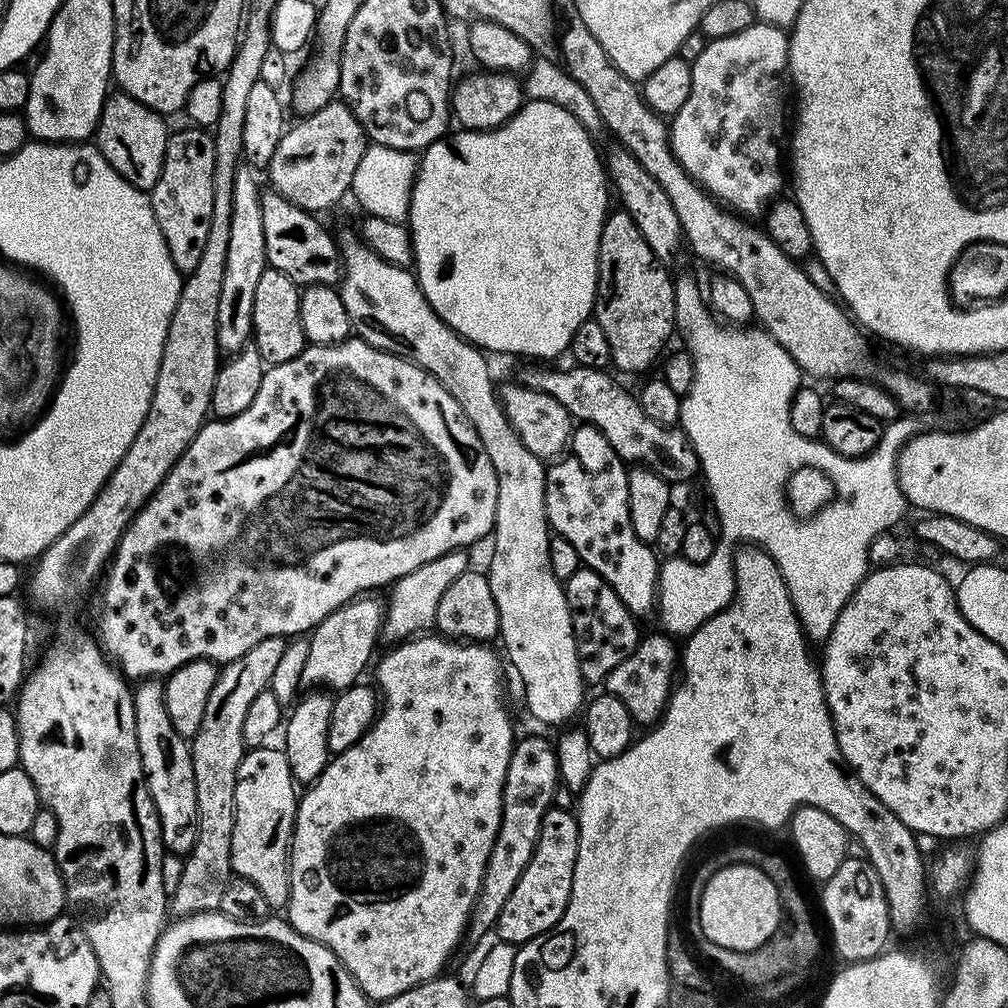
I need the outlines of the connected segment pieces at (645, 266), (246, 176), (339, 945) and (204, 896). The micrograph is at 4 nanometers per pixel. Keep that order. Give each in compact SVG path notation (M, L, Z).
M623 210L609 211L604 217L602 238L598 246L594 319L598 326L602 326L606 342L610 342L611 367L617 368L617 373L644 372L656 359L657 363L669 347L668 339L671 338L672 332L674 333L676 323L676 285L673 277L668 276L671 276L669 269L665 268L662 262L658 262L654 250L650 250L650 242L646 242L646 238L642 238L642 230L634 226L634 218L630 218L630 214Z
M241 166L234 174L234 202L230 214L230 247L226 249L226 274L222 278L222 295L218 297L218 346L221 353L240 352L252 339L254 293L264 269L269 267L266 258L266 234L262 234L260 193L257 173L251 167Z
M421 634L389 648L392 649L381 660L379 657L374 664L377 680L375 683L383 700L376 723L356 744L351 744L346 751L333 755L324 773L305 791L308 793L299 797L288 858L288 923L298 934L329 948L372 1002L389 1000L416 984L435 980L445 971L444 963L451 958L452 951L460 944L460 939L465 939L468 922L472 918L472 908L482 886L484 867L490 858L490 850L494 850L494 838L498 838L506 766L510 766L514 743L512 716L508 713L507 702L504 701L501 657L498 652L496 657L492 646L484 642L461 642L439 634Z
M283 636L266 638L254 646L254 650L246 650L242 658L234 658L229 664L219 669L214 690L210 690L210 702L206 702L206 714L202 714L202 726L198 726L198 734L191 737L192 757L194 758L194 778L198 786L198 834L191 852L183 857L184 869L182 878L178 878L178 886L170 894L170 912L173 917L193 916L199 912L215 912L222 902L222 893L233 880L232 863L230 862L230 842L234 834L234 790L238 766L245 754L242 738L242 721L246 718L246 706L258 698L271 685L274 669L282 659L286 640Z

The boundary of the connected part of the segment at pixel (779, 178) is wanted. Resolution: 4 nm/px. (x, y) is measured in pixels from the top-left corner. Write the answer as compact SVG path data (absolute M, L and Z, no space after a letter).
M757 22L746 30L738 30L738 34L708 40L706 50L691 61L690 98L682 102L670 120L672 153L678 163L721 204L745 217L759 217L786 188L786 172L780 169L779 144L786 136L784 80L786 84L788 38L789 33L783 27Z

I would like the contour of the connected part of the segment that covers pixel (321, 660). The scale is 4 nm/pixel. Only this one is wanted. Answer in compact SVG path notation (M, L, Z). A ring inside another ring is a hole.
M365 594L343 604L334 614L322 618L317 628L307 637L308 653L306 666L302 666L301 685L308 690L331 690L339 694L361 679L364 667L374 660L372 651L376 648L376 639L382 636L385 605L375 600L375 595Z

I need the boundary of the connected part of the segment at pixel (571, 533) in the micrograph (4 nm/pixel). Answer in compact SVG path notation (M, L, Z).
M589 424L573 427L570 451L547 465L544 497L549 529L555 535L566 538L566 542L578 550L581 565L597 572L612 587L614 594L622 598L626 610L630 610L633 616L643 618L648 611L653 611L660 583L658 556L653 545L638 538L634 534L634 526L630 526L628 468L624 460L614 454L614 446L606 442L597 428Z

